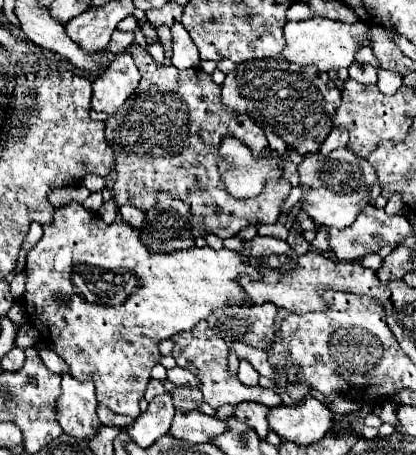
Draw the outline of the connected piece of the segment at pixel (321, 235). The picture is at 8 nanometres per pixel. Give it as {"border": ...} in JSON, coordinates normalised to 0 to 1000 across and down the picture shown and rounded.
{"border":[[[776,495],[764,497],[760,505],[760,521],[748,538],[757,543],[760,549],[772,554],[793,549],[788,499],[781,499]]]}

